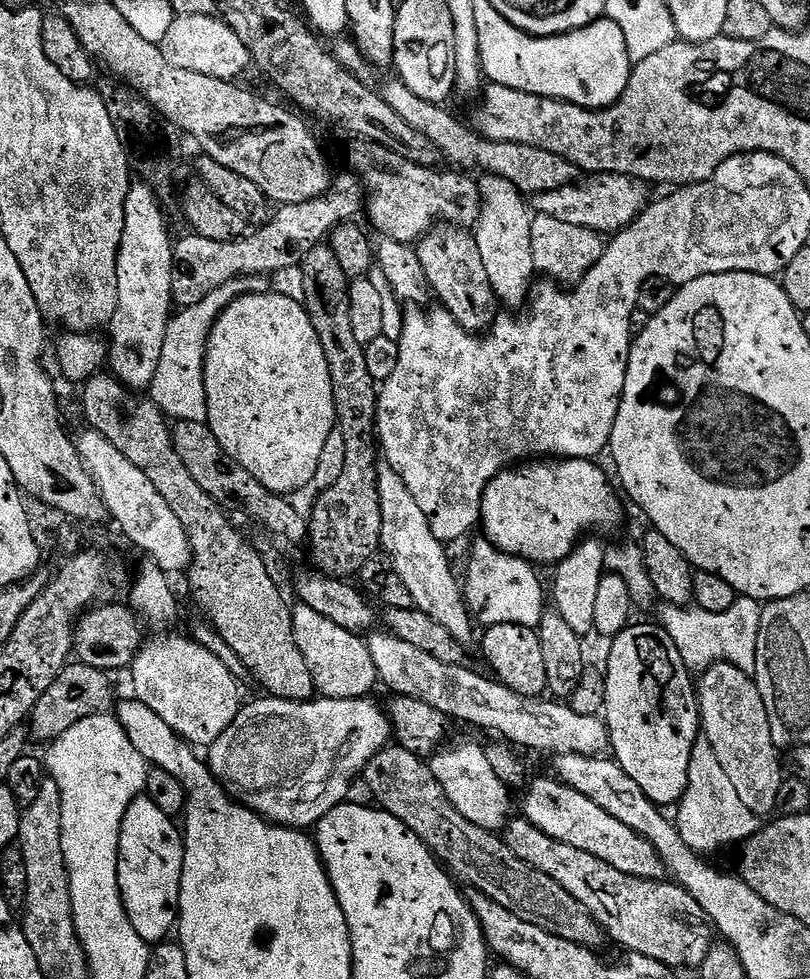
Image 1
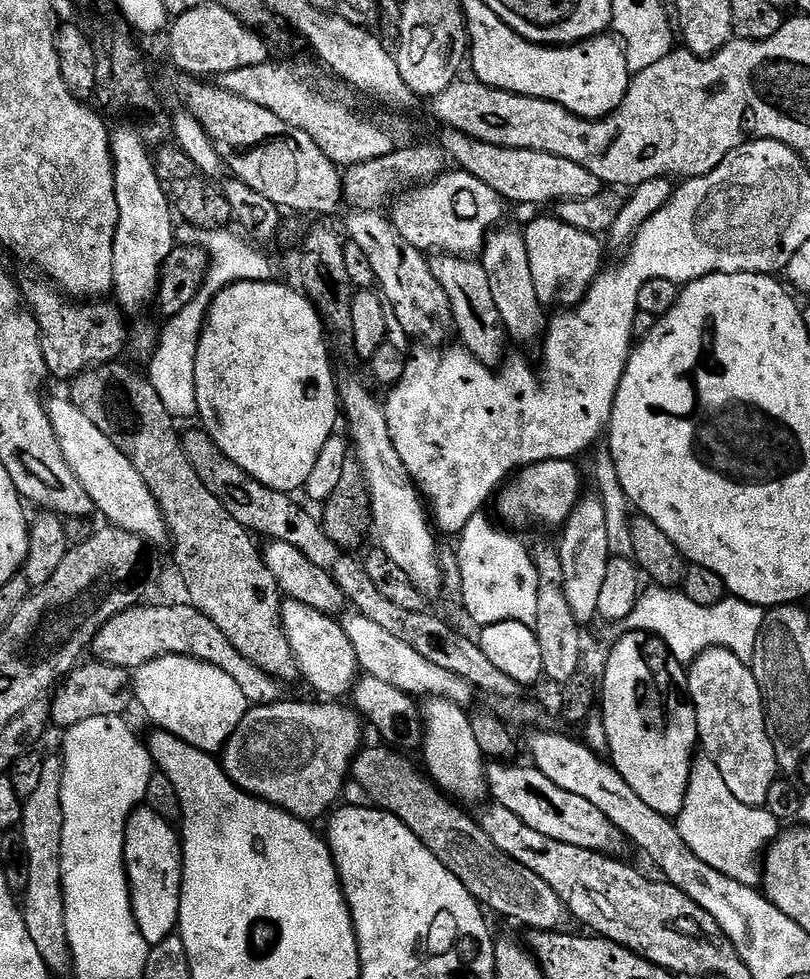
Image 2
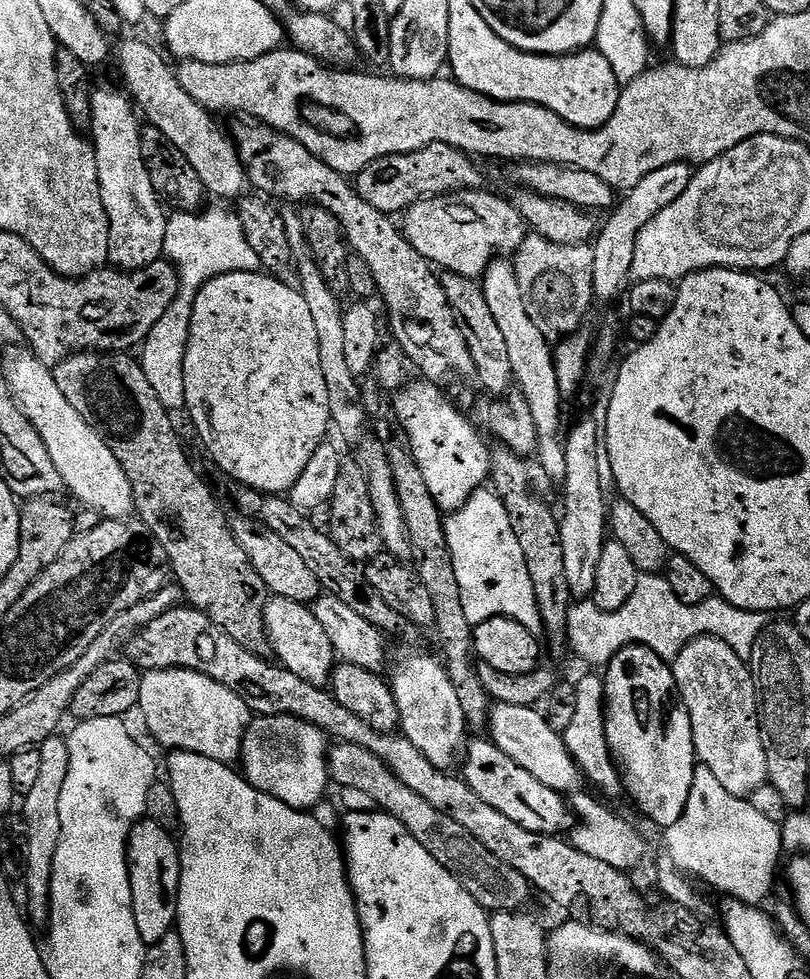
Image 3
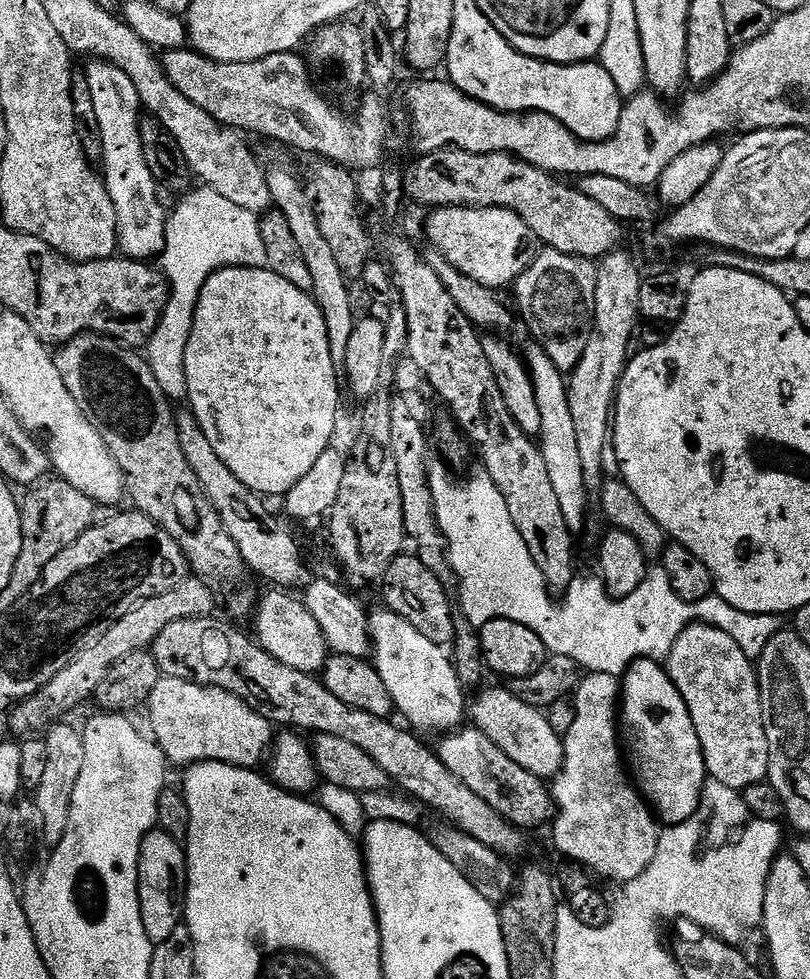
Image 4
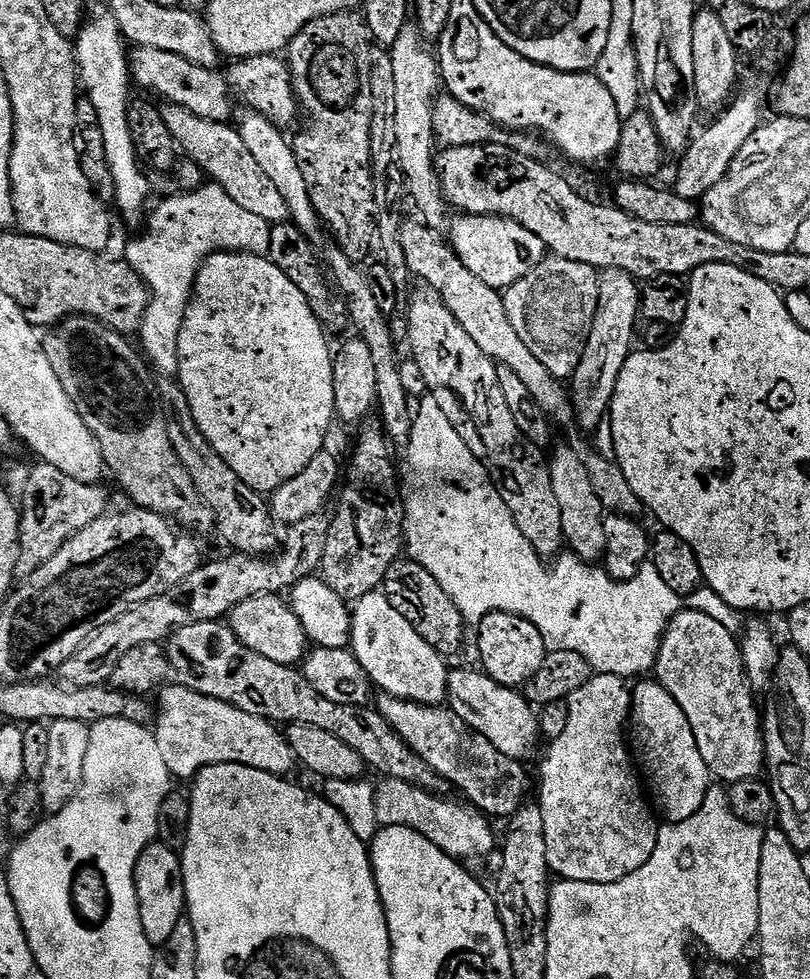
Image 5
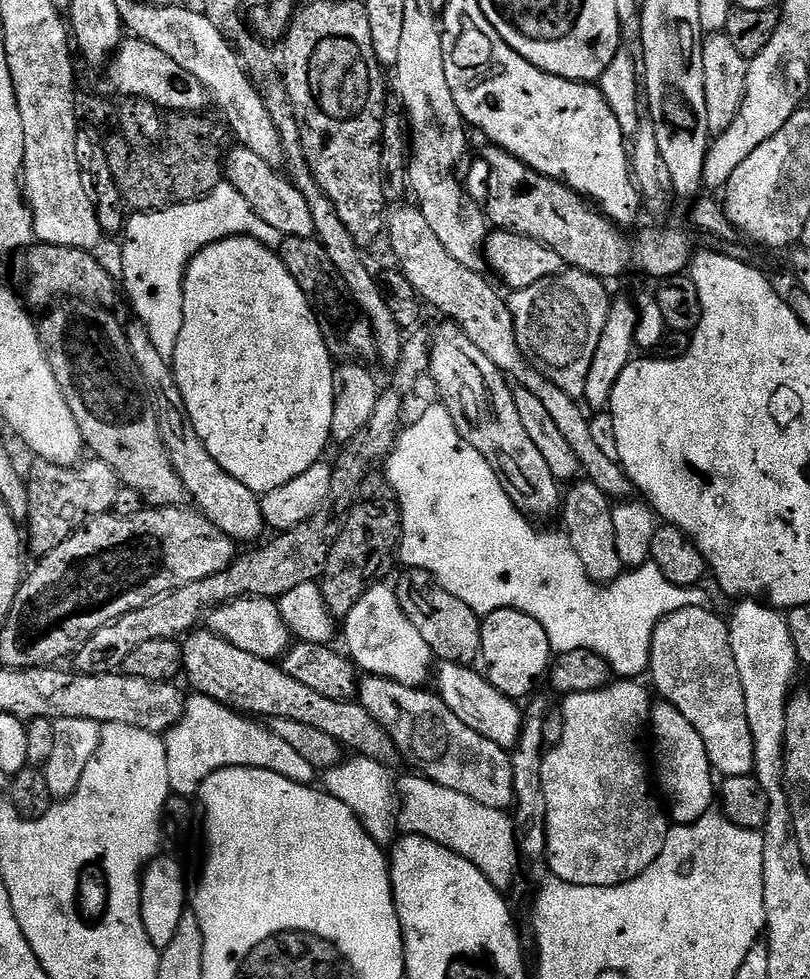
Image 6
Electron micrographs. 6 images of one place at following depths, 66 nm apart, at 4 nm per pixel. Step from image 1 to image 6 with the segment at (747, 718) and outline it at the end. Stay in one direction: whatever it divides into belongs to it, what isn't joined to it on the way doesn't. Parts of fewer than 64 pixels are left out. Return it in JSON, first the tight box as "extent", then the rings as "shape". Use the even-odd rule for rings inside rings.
{"extent":[648,607,754,777],"shape":[[[702,607],[702,608],[683,608],[682,610],[678,610],[674,614],[670,614],[666,618],[662,618],[658,622],[658,626],[654,630],[654,634],[652,635],[652,649],[650,650],[650,658],[648,659],[648,672],[650,673],[650,677],[652,676],[652,684],[651,687],[654,689],[656,687],[656,692],[660,695],[659,699],[663,701],[665,704],[673,704],[673,706],[678,710],[678,714],[682,714],[686,718],[686,722],[690,722],[690,726],[694,726],[694,730],[698,730],[698,734],[702,737],[702,746],[706,746],[706,754],[707,758],[710,760],[710,764],[713,768],[713,771],[720,775],[721,777],[742,777],[742,776],[749,776],[753,773],[754,766],[754,748],[753,748],[753,736],[750,734],[749,722],[746,719],[746,710],[745,710],[745,694],[742,692],[742,684],[741,679],[738,678],[738,670],[734,664],[734,656],[733,651],[730,648],[729,644],[729,634],[728,634],[728,625],[727,621],[721,616],[721,618],[710,611],[710,608]]]}

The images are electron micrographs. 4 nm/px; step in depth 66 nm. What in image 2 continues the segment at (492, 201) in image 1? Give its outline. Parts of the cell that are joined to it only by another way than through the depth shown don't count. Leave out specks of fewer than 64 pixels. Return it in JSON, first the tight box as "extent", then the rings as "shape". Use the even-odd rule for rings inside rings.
{"extent":[482,227,542,340],"shape":[[[501,227],[484,241],[482,267],[490,278],[490,294],[494,294],[494,306],[498,306],[500,323],[507,335],[516,340],[532,340],[541,335],[540,311],[542,305],[534,290],[534,277],[530,275],[530,254],[526,254],[526,242],[519,231]]]}

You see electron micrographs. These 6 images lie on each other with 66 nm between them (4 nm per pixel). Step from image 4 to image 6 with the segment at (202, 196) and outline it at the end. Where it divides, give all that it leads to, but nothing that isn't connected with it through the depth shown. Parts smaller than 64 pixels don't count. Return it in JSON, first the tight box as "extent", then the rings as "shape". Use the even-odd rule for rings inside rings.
{"extent":[120,182,280,361],"shape":[[[227,182],[220,183],[210,196],[150,212],[133,211],[127,217],[122,233],[124,249],[120,252],[120,264],[124,267],[122,286],[123,289],[125,286],[129,298],[132,299],[132,308],[136,311],[135,319],[144,325],[144,329],[150,334],[150,342],[154,350],[158,350],[158,354],[162,354],[164,360],[171,361],[178,342],[178,334],[182,330],[184,272],[188,268],[189,260],[197,256],[201,248],[205,248],[207,244],[236,236],[253,237],[271,248],[277,247],[280,241],[279,233],[262,221],[246,198],[242,198],[242,194],[238,193],[236,187]]]}

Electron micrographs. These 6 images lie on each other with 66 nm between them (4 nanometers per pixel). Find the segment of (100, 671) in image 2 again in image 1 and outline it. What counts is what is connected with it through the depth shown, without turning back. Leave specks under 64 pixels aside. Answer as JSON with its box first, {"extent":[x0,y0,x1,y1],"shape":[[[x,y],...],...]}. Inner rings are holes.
{"extent":[31,662,114,742],"shape":[[[79,662],[65,664],[58,678],[50,686],[50,690],[46,690],[46,694],[42,694],[42,698],[38,698],[38,702],[32,707],[31,739],[51,742],[66,734],[70,726],[82,722],[82,718],[94,718],[111,713],[114,700],[112,704],[112,684],[108,680],[111,680],[109,673],[98,670],[94,666],[86,666]]]}

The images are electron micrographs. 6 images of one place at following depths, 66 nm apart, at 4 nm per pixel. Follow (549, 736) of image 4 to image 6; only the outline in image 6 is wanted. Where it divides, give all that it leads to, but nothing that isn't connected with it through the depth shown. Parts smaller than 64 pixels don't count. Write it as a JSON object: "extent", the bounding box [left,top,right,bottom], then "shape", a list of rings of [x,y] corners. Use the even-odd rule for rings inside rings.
{"extent":[434,663,524,750],"shape":[[[437,663],[434,668],[435,691],[441,700],[470,726],[482,738],[490,738],[499,748],[511,750],[516,747],[520,737],[520,727],[524,725],[522,708],[517,701],[511,700],[506,694],[502,694],[483,676],[475,667],[466,664]]]}

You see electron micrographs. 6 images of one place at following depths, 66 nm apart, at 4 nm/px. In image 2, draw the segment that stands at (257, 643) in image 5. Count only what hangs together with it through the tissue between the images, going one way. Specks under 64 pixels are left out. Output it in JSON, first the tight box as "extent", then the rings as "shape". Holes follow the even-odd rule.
{"extent":[280,599,361,698],"shape":[[[285,599],[280,613],[303,683],[306,682],[314,691],[321,692],[324,695],[321,697],[324,698],[347,697],[358,679],[361,666],[354,654],[354,646],[350,646],[350,638],[346,638],[343,623],[318,610],[310,610],[310,606],[297,600]]]}

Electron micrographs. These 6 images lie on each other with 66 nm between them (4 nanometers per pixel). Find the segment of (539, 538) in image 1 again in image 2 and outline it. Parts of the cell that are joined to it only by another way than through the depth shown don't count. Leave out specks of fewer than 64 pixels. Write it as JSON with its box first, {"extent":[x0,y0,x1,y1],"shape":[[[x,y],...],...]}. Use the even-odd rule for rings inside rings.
{"extent":[494,460,582,530],"shape":[[[543,460],[519,469],[499,489],[494,500],[497,514],[505,520],[503,523],[512,530],[528,528],[536,522],[556,529],[567,524],[570,514],[582,499],[580,472],[574,465],[572,460]]]}

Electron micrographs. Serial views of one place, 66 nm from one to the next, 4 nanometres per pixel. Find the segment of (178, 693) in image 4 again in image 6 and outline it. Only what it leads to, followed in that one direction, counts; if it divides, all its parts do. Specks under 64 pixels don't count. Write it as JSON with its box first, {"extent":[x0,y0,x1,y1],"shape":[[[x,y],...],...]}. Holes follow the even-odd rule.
{"extent":[163,694,317,797],"shape":[[[192,694],[185,699],[184,713],[179,722],[173,728],[163,733],[164,749],[166,750],[166,774],[168,775],[168,787],[177,796],[195,797],[200,787],[214,774],[223,768],[257,768],[258,770],[270,770],[274,774],[282,774],[282,778],[290,778],[290,782],[311,785],[312,780],[317,779],[317,769],[301,758],[289,744],[282,742],[272,733],[271,727],[262,725],[255,719],[241,714],[235,708],[227,708],[225,704],[219,704],[214,698]]]}

